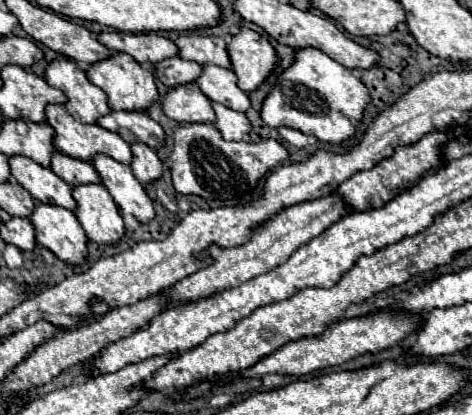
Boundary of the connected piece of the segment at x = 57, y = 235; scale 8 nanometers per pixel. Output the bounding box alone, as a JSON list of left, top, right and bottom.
[29,203,89,265]

